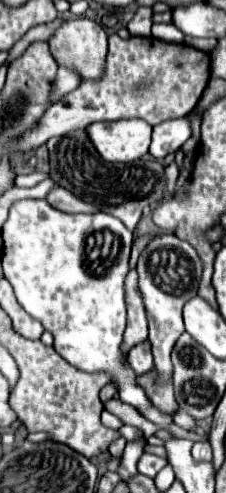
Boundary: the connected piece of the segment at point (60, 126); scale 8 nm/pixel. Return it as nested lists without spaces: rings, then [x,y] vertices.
[[[112,34],[108,40],[110,48],[104,74],[98,80],[84,80],[76,90],[64,96],[64,100],[52,104],[42,116],[40,124],[16,144],[20,152],[38,148],[52,136],[64,136],[72,130],[88,128],[94,122],[142,118],[150,126],[156,126],[164,120],[188,116],[196,108],[210,78],[210,56],[206,52],[156,38],[132,36],[122,40],[120,36]]]

